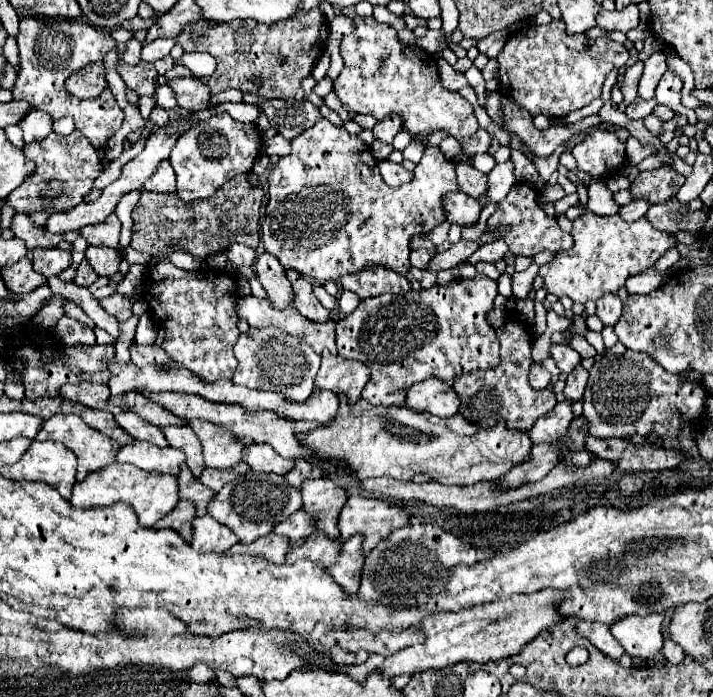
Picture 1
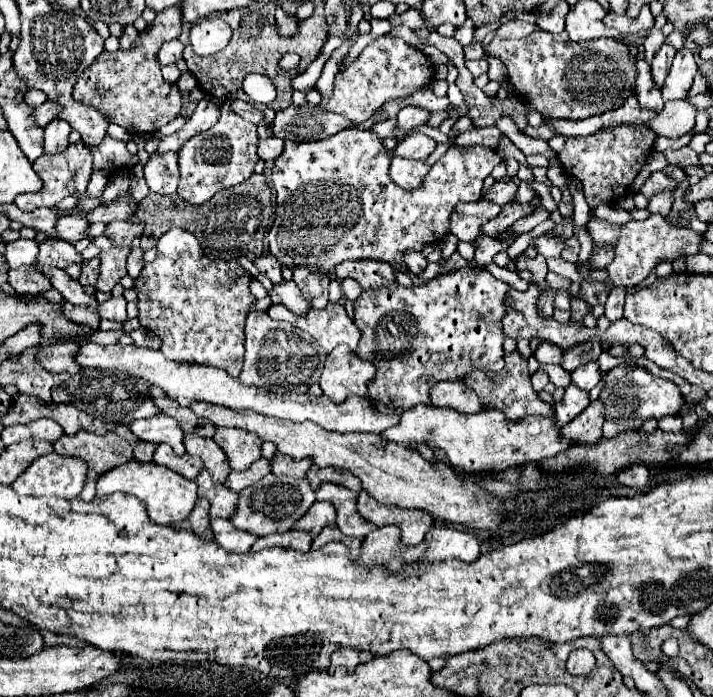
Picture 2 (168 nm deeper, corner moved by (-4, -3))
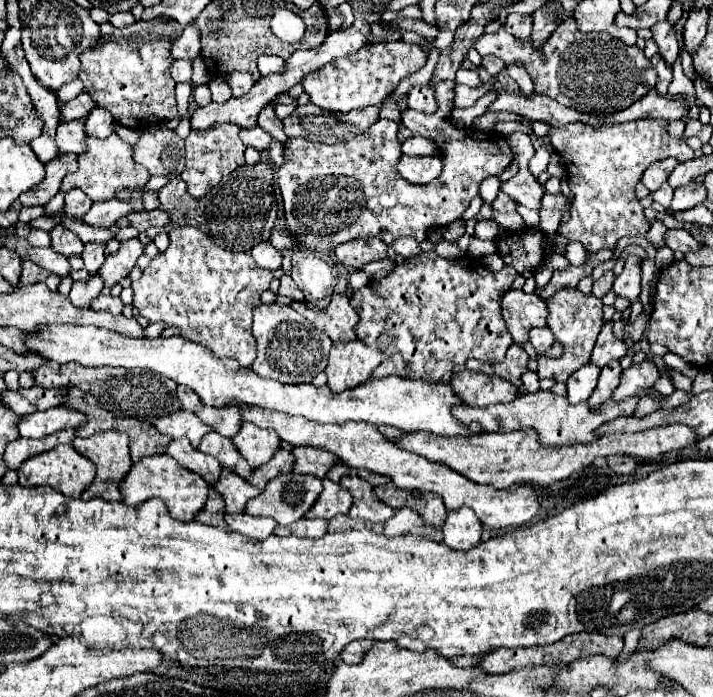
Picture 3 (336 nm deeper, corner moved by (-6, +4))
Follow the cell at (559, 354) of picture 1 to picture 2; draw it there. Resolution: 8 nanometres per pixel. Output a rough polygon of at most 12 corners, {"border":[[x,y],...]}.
{"border":[[538,342],[534,358],[540,364],[560,364],[562,348]]}

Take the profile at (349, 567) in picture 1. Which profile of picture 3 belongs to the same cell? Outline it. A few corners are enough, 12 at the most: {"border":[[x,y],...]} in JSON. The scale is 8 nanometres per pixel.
{"border":[[406,507],[384,523],[386,537],[414,535],[442,541]]}

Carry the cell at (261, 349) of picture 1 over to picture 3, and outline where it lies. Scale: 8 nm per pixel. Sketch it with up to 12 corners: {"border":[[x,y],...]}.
{"border":[[260,303],[250,369],[312,383],[332,341],[292,307]]}

